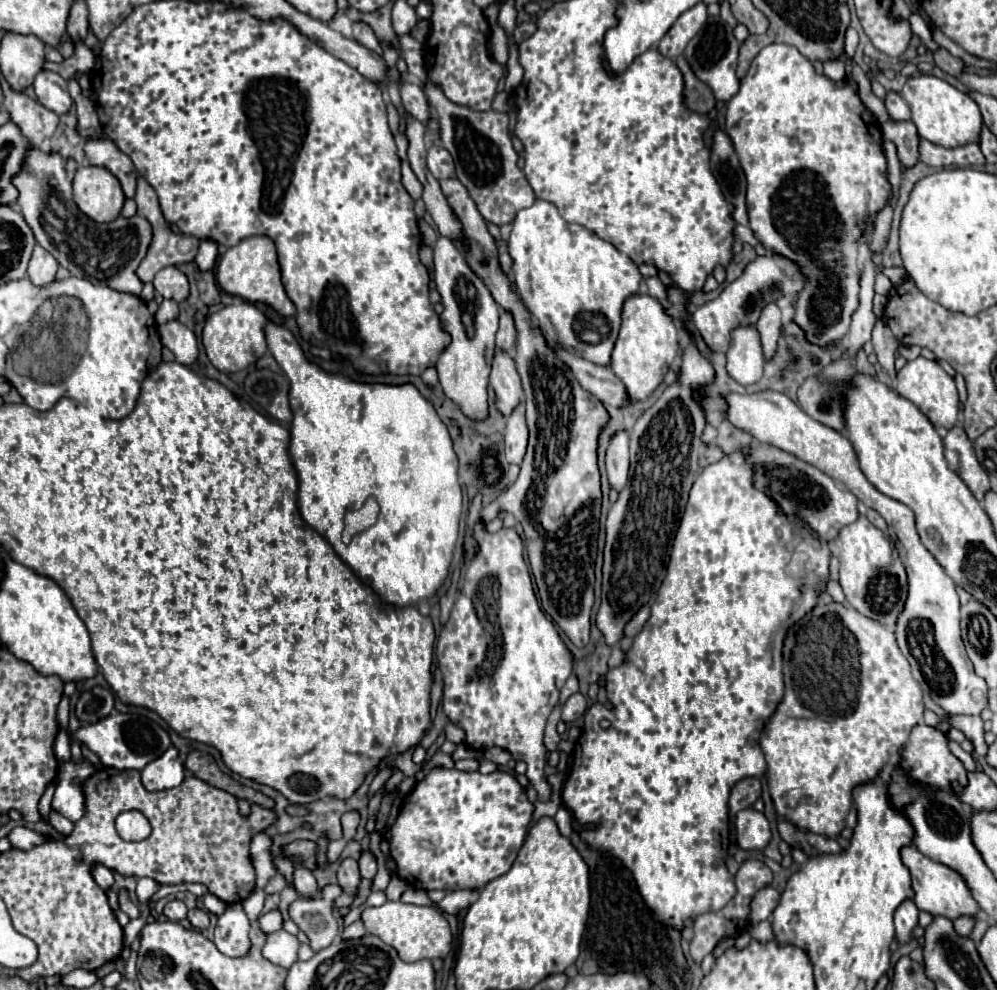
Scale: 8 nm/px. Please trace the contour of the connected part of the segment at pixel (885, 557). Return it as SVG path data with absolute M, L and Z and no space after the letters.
M863 514L851 526L845 526L835 540L839 552L839 582L847 596L847 602L859 610L863 616L887 626L895 628L899 614L907 602L907 574L905 566L899 560L897 548L893 540L877 530Z

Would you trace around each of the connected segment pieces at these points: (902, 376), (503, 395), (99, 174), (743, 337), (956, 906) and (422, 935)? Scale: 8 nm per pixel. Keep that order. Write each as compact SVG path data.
M919 356L917 360L907 362L899 372L897 372L897 392L911 400L929 420L931 424L939 430L939 428L953 428L957 414L959 414L959 396L957 396L957 388L955 388L955 380L935 362L935 360L927 360L923 356Z
M495 354L493 370L489 376L489 384L495 390L495 406L507 418L521 404L523 390L519 374L513 366L513 358L509 354Z
M81 166L73 178L75 204L95 222L113 222L123 208L125 196L121 184L109 170L99 166Z
M755 326L737 328L731 334L731 348L727 350L727 372L743 386L757 384L763 376L765 358Z
M915 846L903 848L901 850L901 858L903 858L903 864L911 872L913 890L915 890L913 902L917 904L919 910L925 910L925 912L929 912L933 916L945 916L949 920L955 920L955 918L961 918L961 916L977 918L981 908L975 902L975 898L971 896L971 890L969 890L967 882L963 880L963 876L959 872L951 870L949 866L945 866L941 862L935 862L935 860L923 856Z
M385 902L379 908L365 908L361 914L361 920L369 934L381 938L385 944L393 946L399 952L399 958L403 962L415 962L421 958L433 960L433 958L447 958L451 952L453 934L449 928L449 922L431 906L415 906L415 904L403 904L403 902Z

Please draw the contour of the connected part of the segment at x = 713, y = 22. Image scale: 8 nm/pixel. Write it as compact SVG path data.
M709 16L705 26L697 32L697 36L687 44L685 58L691 64L693 72L701 82L705 82L717 100L729 100L739 90L739 78L735 76L739 56L739 42L733 36L733 28L721 16Z

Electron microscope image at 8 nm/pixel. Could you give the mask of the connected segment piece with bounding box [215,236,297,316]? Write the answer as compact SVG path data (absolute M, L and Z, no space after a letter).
M249 236L249 238L241 240L239 244L231 246L219 258L215 278L217 278L219 288L227 294L241 296L247 302L263 302L263 304L275 308L281 316L295 316L295 312L297 312L295 304L285 294L275 244L267 236Z

